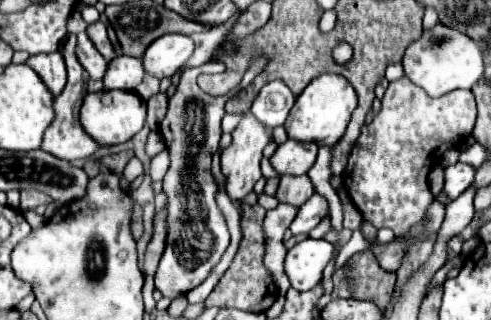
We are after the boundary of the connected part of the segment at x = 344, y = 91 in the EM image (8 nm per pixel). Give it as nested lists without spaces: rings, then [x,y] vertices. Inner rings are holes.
[[[322,74],[322,76],[314,78],[304,88],[304,92],[296,98],[296,104],[290,110],[290,114],[284,122],[284,128],[286,128],[288,136],[294,140],[316,142],[318,146],[332,146],[342,138],[356,106],[358,106],[358,96],[356,96],[352,84],[344,76]]]

